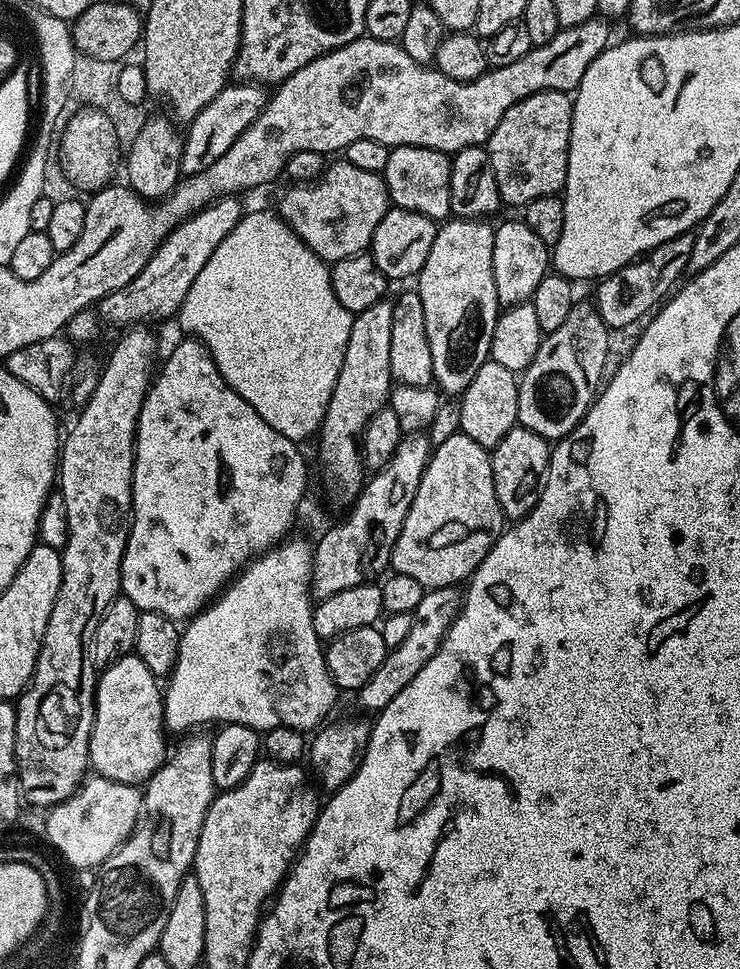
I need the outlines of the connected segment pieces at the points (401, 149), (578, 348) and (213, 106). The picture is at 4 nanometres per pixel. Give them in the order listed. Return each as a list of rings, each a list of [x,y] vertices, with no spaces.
[[[414,145],[395,146],[387,154],[382,175],[391,203],[395,207],[418,211],[436,222],[447,219],[451,215],[449,180],[452,166],[449,155],[438,149]]]
[[[578,278],[571,283],[576,303],[572,305],[566,322],[540,341],[533,360],[519,377],[517,390],[516,424],[549,442],[563,440],[579,426],[594,401],[594,393],[605,375],[604,363],[608,360],[610,329],[597,314],[595,303],[581,304],[587,296],[589,299],[590,281]]]
[[[227,85],[223,91],[219,92],[206,107],[200,110],[190,124],[183,139],[180,156],[180,169],[183,175],[194,175],[218,160],[244,133],[249,124],[258,117],[267,104],[268,94],[261,85],[232,85]]]

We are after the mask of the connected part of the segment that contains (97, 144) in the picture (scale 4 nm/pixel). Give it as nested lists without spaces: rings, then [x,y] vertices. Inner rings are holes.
[[[93,106],[82,108],[77,117],[72,117],[68,131],[58,138],[58,159],[63,166],[65,176],[72,182],[77,191],[95,194],[107,187],[120,162],[120,144],[118,142],[117,123],[115,119],[102,108]]]

